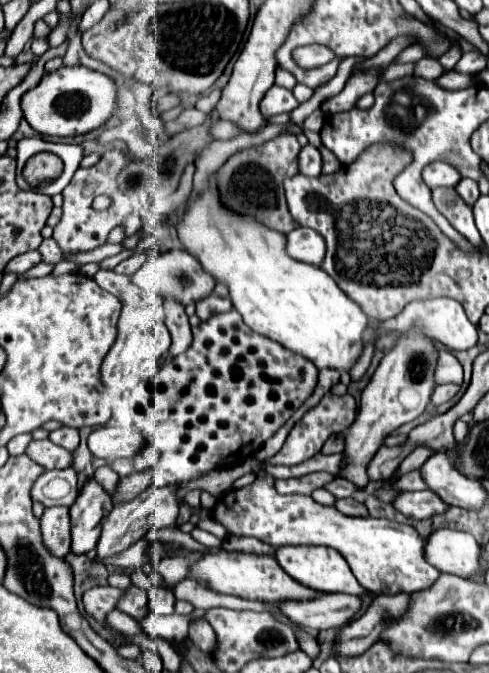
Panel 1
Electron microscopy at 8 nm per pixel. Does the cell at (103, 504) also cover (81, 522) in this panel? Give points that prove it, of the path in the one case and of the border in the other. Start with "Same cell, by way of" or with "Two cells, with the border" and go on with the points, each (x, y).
Same cell, by way of (91, 511)

